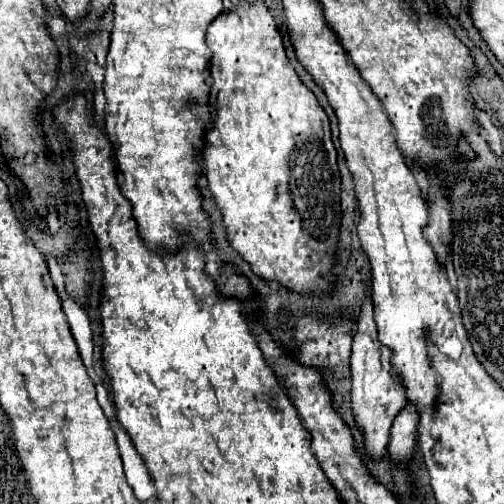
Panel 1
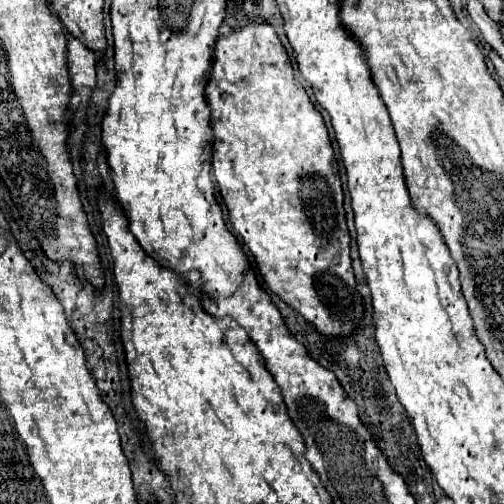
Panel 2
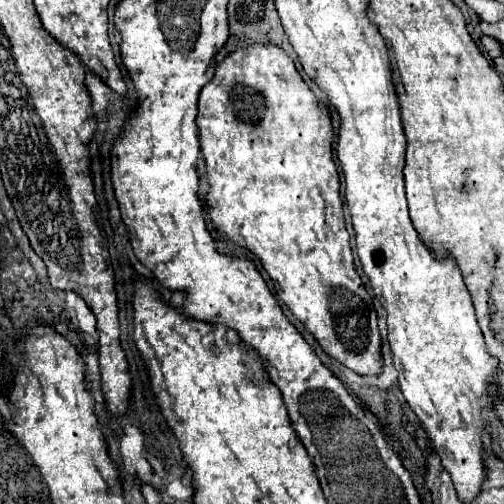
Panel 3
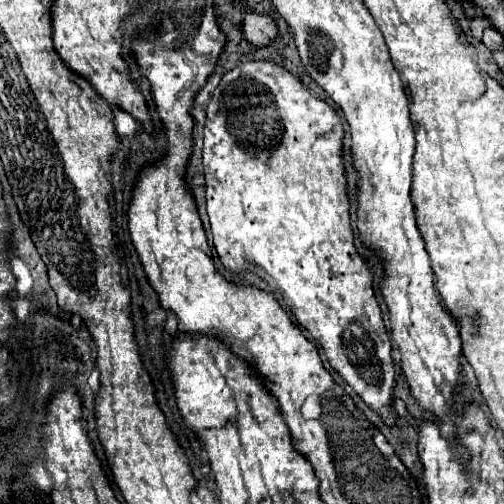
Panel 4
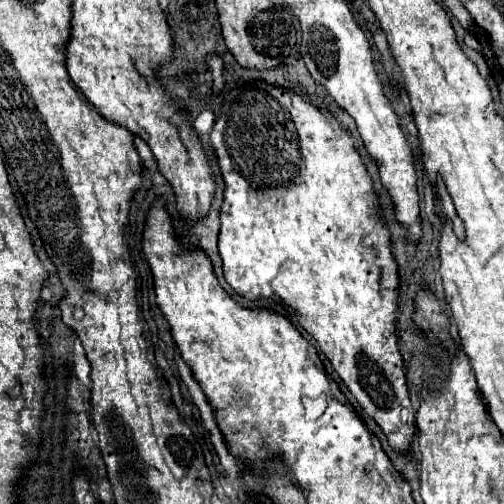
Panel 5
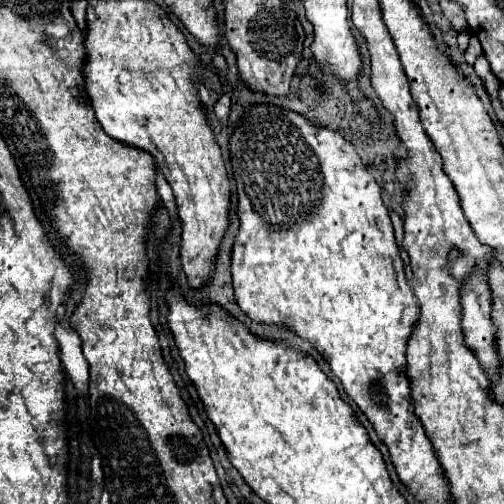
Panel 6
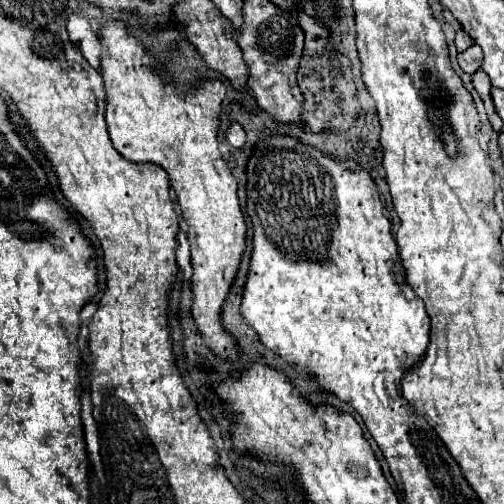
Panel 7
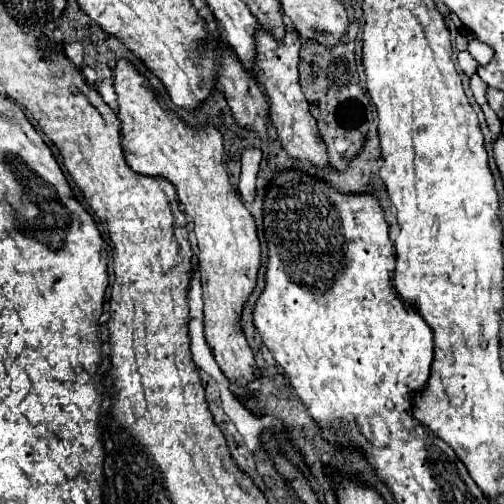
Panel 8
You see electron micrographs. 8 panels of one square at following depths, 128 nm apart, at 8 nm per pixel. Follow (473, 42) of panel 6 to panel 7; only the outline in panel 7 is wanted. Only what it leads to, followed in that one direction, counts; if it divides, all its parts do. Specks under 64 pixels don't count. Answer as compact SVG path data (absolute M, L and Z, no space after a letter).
M472 44L468 50L458 54L458 64L466 74L474 74L482 66L482 58L484 58L482 48L478 44Z

